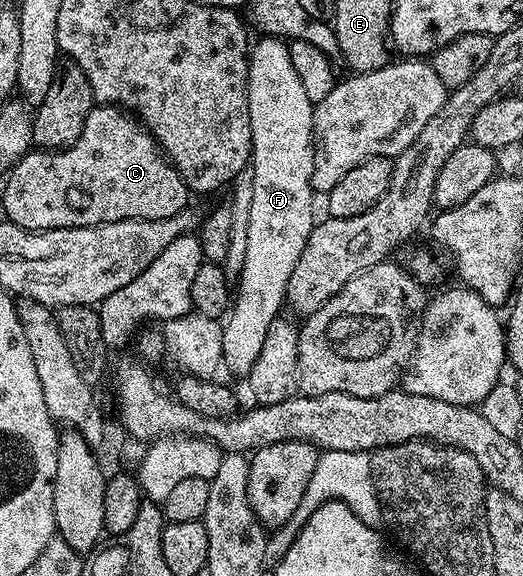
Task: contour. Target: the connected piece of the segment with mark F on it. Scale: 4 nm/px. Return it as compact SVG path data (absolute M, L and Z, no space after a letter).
M265 35L260 39L262 41L258 45L256 42L249 50L249 118L253 140L251 158L253 186L251 211L247 214L247 255L241 276L235 283L235 296L224 318L222 331L221 364L241 379L248 378L255 359L259 359L263 339L267 339L267 331L271 331L271 323L282 312L281 305L286 304L285 292L288 280L299 262L315 224L313 217L315 190L311 183L315 102L307 99L307 95L303 92L303 83L300 82L299 75L295 75L288 44L281 37Z

